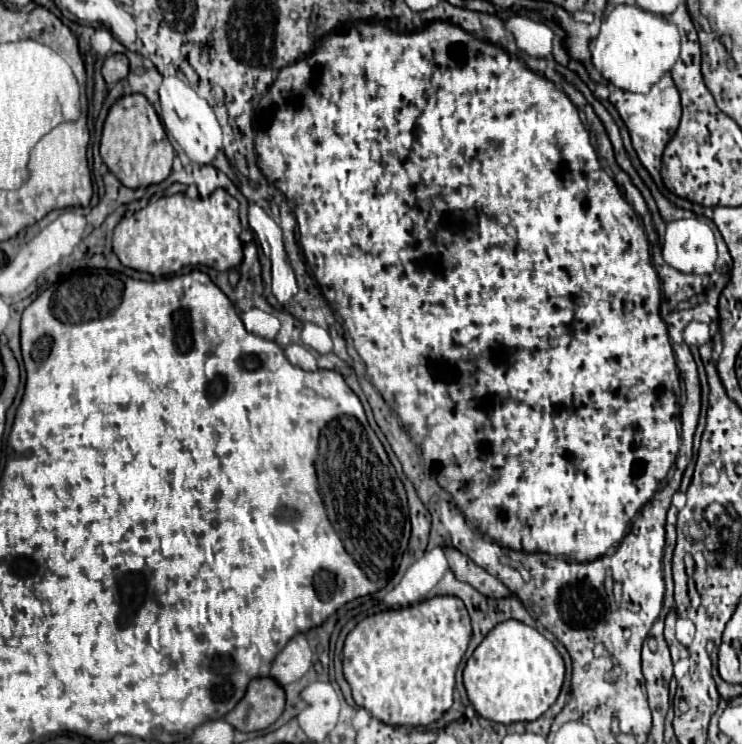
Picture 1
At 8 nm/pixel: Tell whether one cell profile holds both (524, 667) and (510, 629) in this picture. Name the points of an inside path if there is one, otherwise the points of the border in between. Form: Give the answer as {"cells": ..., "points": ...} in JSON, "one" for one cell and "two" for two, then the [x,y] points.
{"cells":"one","points":[[519,648]]}

